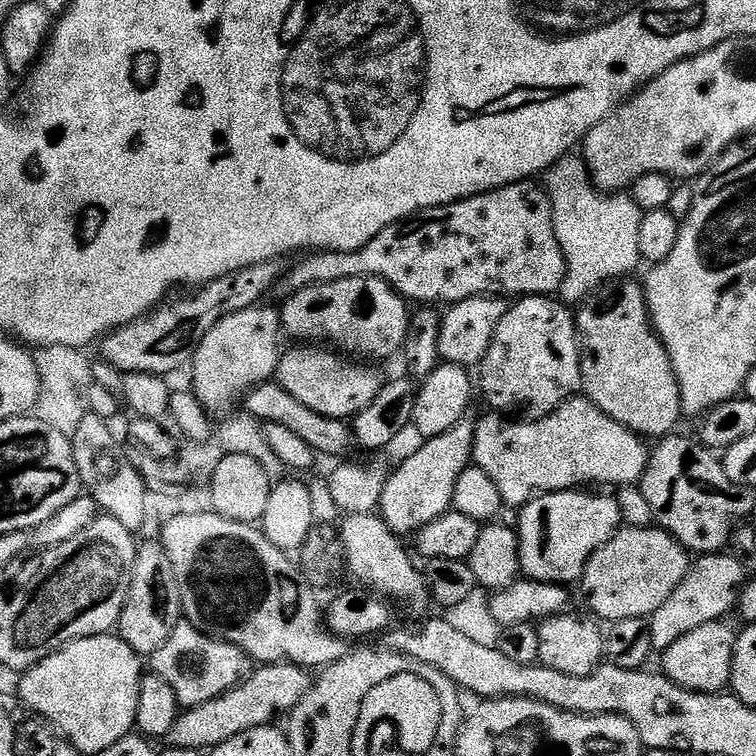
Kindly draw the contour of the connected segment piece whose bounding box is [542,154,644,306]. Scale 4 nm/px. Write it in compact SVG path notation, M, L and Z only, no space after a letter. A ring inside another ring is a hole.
M579 155L563 156L553 164L542 176L542 187L552 203L554 230L558 234L558 242L562 246L562 254L566 258L566 278L560 287L559 295L569 305L576 306L588 299L596 289L607 284L609 280L628 278L633 275L636 267L641 267L640 251L638 250L638 229L642 227L644 212L628 194L609 194L600 191L588 174Z

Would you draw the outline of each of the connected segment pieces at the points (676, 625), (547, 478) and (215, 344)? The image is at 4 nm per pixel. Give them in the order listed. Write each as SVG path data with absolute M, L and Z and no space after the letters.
M704 554L697 560L700 561L697 564L695 561L689 567L688 573L682 578L682 582L674 590L674 594L670 594L670 598L666 598L666 602L662 602L662 606L658 606L658 610L653 612L648 620L652 646L657 653L663 654L670 646L674 646L674 642L678 642L678 638L682 638L682 634L690 634L690 630L698 630L698 626L706 626L715 620L724 620L727 617L727 612L731 608L733 611L737 607L740 594L744 591L746 583L745 565L735 555Z
M573 398L564 401L560 407L555 408L548 416L543 416L540 420L524 420L516 422L520 424L507 424L505 417L500 414L488 414L492 416L479 417L476 420L476 433L474 434L474 450L472 451L472 459L475 467L486 470L486 474L494 481L494 486L498 486L498 494L502 494L505 505L511 506L513 509L519 510L528 503L529 500L535 500L537 496L546 492L567 492L569 490L579 489L581 486L596 486L592 484L616 484L615 486L636 486L639 485L640 479L644 476L644 471L648 465L648 457L650 448L641 437L635 432L630 431L626 426L622 426L618 422L614 422L614 418L610 418L602 410L598 410L598 406L594 406L591 400L587 398Z
M264 307L230 314L230 318L222 318L222 322L218 322L214 330L202 338L202 346L198 346L190 365L190 388L209 414L231 413L252 389L269 383L275 377L276 365L282 355L281 349L276 349L282 337L282 325L279 311L275 307Z

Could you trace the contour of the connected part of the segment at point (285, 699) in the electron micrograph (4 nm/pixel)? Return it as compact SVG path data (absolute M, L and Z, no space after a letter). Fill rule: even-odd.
M266 664L257 667L247 680L237 684L226 694L222 694L210 702L202 702L202 706L194 706L181 711L180 717L174 722L174 726L170 726L168 731L167 747L185 748L200 754L203 753L203 748L205 750L217 748L222 742L230 742L230 738L234 738L246 730L275 725L279 716L281 718L287 717L298 706L298 702L302 702L302 698L308 693L310 687L308 676L309 673L296 664Z

